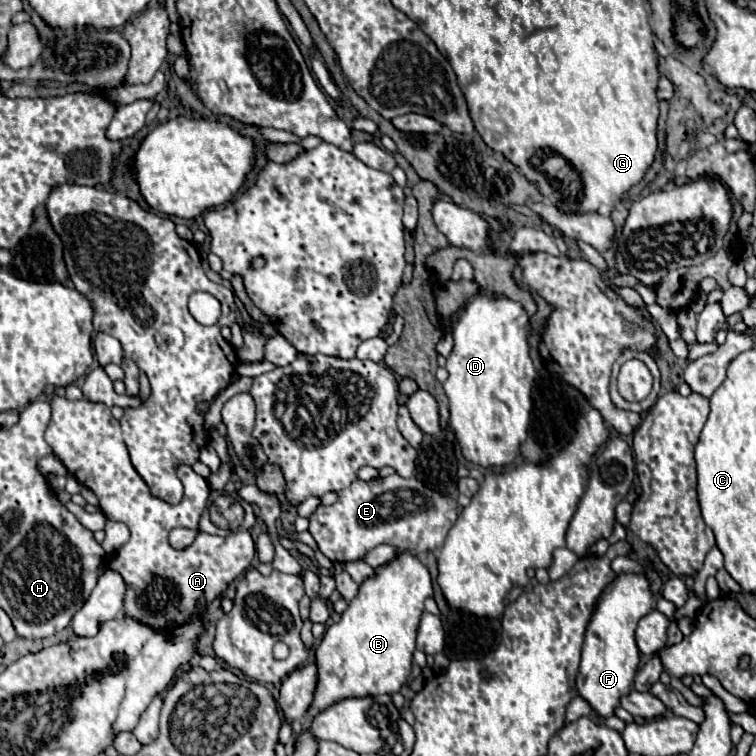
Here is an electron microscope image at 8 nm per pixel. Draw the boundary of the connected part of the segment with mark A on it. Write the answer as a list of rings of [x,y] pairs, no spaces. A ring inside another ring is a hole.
[[[54,395],[50,405],[52,421],[46,429],[46,443],[64,467],[72,471],[82,485],[96,493],[104,515],[130,527],[130,541],[108,559],[108,565],[112,565],[112,569],[128,581],[124,615],[136,617],[156,629],[182,625],[194,615],[204,615],[206,605],[250,567],[256,555],[250,533],[240,531],[226,537],[216,537],[198,529],[200,515],[208,503],[210,487],[208,481],[194,473],[188,465],[178,467],[178,477],[184,485],[184,499],[178,505],[168,505],[152,497],[146,483],[130,463],[120,423],[112,417],[104,403],[86,399],[68,401],[66,397]],[[176,527],[198,531],[194,543],[182,551],[172,549],[168,543],[168,535]]]

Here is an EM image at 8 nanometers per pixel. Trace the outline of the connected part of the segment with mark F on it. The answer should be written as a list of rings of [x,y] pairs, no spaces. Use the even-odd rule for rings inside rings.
[[[622,573],[608,585],[602,593],[592,621],[586,629],[582,661],[576,677],[576,691],[588,705],[598,713],[598,717],[614,715],[614,709],[620,707],[620,699],[630,693],[632,681],[640,663],[640,651],[634,641],[634,631],[646,613],[656,607],[656,597],[650,591],[650,583],[644,575]]]

